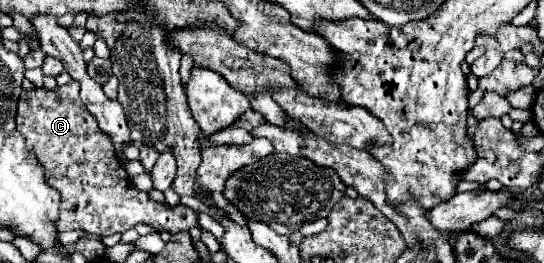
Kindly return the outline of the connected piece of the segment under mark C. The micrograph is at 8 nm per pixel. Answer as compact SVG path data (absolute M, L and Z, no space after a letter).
M72 82L56 90L36 88L22 92L18 100L16 126L26 138L26 148L44 168L48 186L60 192L60 216L56 228L84 230L90 236L110 236L126 232L136 224L148 224L154 230L176 234L198 226L198 216L192 208L182 204L168 206L150 200L146 192L128 186L124 164L116 158L112 142L100 134L96 118L86 110L78 96L80 84Z

